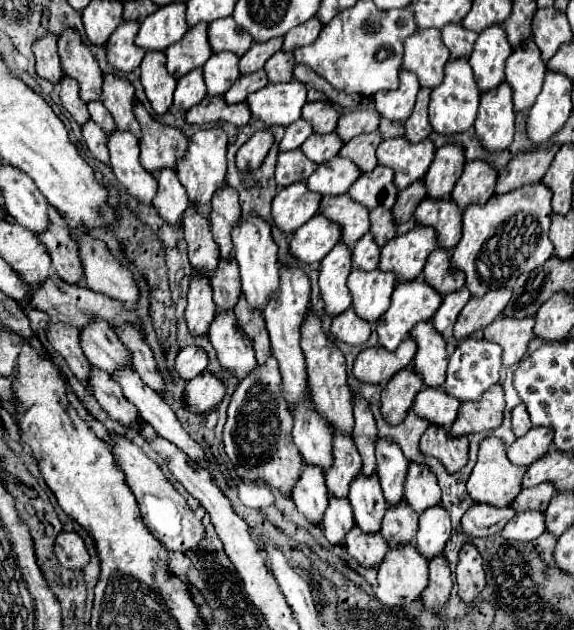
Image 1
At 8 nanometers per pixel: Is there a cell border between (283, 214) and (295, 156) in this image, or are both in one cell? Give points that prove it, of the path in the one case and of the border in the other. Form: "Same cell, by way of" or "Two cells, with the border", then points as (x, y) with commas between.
Two cells, with the border (279, 188), (287, 187), (288, 185), (292, 185), (292, 183), (299, 183), (300, 181), (306, 182)

